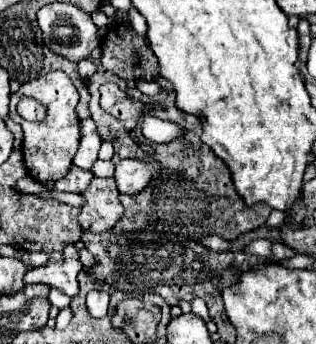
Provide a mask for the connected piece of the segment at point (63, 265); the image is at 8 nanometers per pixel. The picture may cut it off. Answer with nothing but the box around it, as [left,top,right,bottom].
[26,244,82,298]

